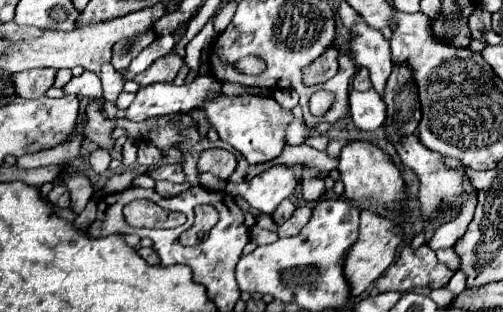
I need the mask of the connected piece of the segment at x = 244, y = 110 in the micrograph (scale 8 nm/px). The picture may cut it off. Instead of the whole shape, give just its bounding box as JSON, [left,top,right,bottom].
[198,93,294,165]

